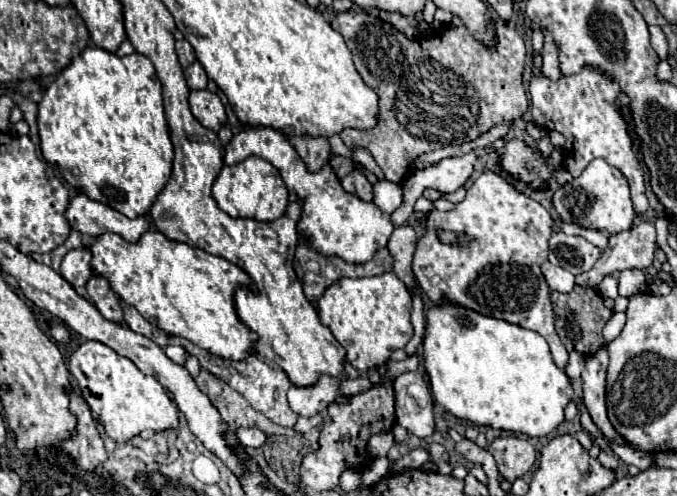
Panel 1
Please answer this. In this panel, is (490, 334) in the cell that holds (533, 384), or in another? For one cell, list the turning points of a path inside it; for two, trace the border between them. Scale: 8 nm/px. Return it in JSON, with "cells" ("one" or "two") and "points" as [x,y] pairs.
{"cells":"one","points":[[505,363]]}

